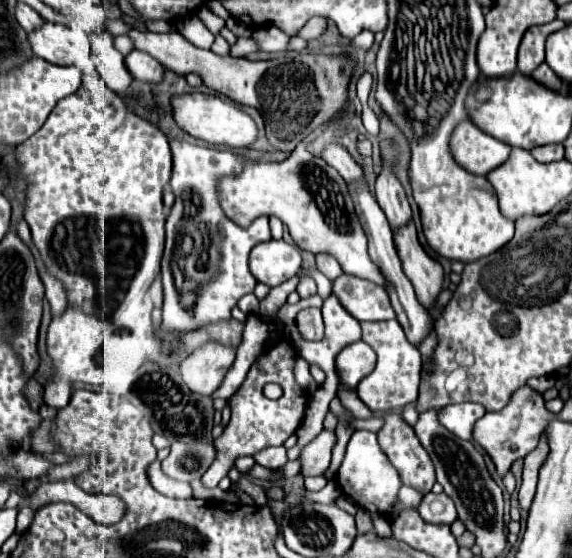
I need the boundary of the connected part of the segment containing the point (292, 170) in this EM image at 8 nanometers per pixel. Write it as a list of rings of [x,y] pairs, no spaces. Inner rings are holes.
[[[305,142],[283,162],[267,164],[247,160],[243,174],[227,176],[219,182],[219,192],[221,208],[241,228],[249,228],[251,222],[263,214],[273,214],[289,226],[289,234],[301,250],[311,254],[325,252],[341,264],[345,274],[387,286],[383,272],[367,252],[367,236],[355,214],[345,180],[325,160],[309,154]]]

